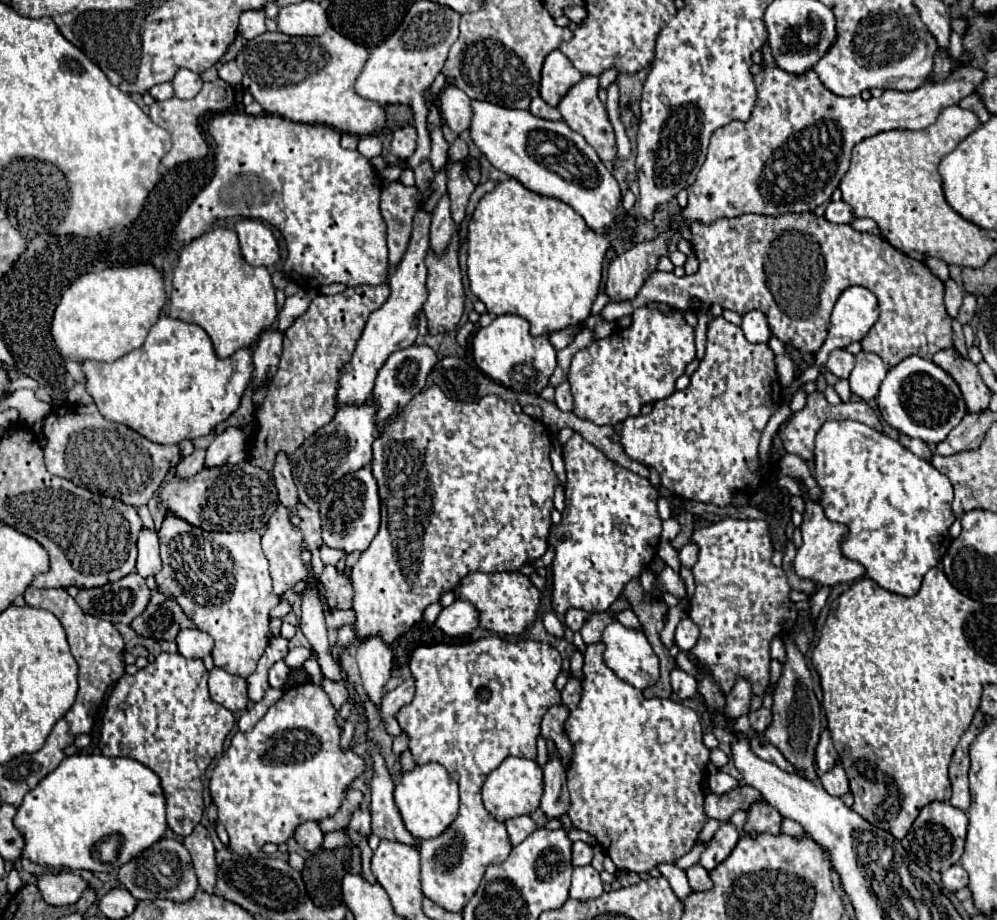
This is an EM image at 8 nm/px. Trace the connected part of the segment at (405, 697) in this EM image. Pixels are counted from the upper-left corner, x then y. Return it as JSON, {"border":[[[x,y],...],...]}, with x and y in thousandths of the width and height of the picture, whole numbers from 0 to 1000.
{"border":[[[412,736],[406,738],[398,749],[390,751],[390,753],[384,758],[380,773],[382,773],[384,782],[386,782],[388,795],[390,795],[392,799],[400,799],[400,797],[402,797],[402,792],[400,792],[398,784],[394,784],[394,779],[396,779],[396,775],[398,775],[404,766],[410,766],[410,764],[414,762],[414,758],[416,758],[416,740],[414,740]]]}

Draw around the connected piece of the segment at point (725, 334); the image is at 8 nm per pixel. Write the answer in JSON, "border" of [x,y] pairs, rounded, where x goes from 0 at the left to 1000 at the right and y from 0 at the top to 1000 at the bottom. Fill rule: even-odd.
{"border":[[[719,345],[709,355],[709,384],[701,395],[701,401],[693,408],[693,418],[659,436],[651,451],[631,453],[623,466],[623,486],[635,501],[657,510],[665,529],[675,538],[727,551],[733,547],[737,534],[759,532],[773,512],[773,505],[767,510],[761,505],[759,492],[763,471],[771,453],[783,440],[783,436],[773,436],[773,408],[777,408],[777,386],[771,375],[751,373],[739,353]],[[691,468],[697,471],[697,477],[693,479]]]}

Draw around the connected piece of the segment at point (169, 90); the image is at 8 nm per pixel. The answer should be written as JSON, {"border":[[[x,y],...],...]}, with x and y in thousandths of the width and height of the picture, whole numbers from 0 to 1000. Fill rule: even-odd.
{"border":[[[159,90],[159,92],[155,92],[149,101],[151,101],[151,105],[157,108],[157,110],[161,110],[161,108],[172,108],[172,105],[174,105],[174,92],[172,92],[172,90]]]}

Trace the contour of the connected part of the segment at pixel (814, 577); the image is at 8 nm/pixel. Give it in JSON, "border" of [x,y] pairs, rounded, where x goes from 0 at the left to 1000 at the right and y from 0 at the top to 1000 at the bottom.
{"border":[[[801,525],[801,532],[805,534],[805,545],[807,545],[807,555],[805,555],[805,568],[803,568],[803,579],[805,579],[805,592],[799,597],[799,605],[797,605],[797,623],[803,627],[803,629],[811,629],[823,638],[838,638],[842,634],[854,634],[858,629],[864,629],[868,618],[858,612],[858,610],[852,610],[844,603],[844,597],[842,597],[842,588],[844,584],[848,582],[848,571],[842,571],[842,568],[836,568],[831,566],[827,560],[825,560],[825,553],[821,547],[817,547],[813,540],[811,540],[811,534],[805,529],[805,525]]]}

